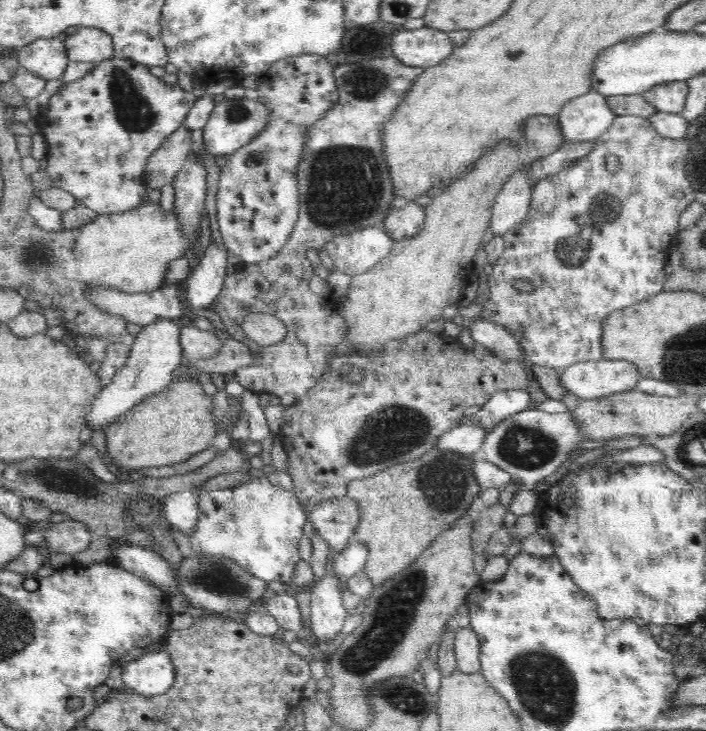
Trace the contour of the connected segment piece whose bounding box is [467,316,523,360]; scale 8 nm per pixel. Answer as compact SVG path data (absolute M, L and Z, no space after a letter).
M479 316L467 326L472 340L484 344L487 354L517 360L523 357L520 343L514 338L514 333L510 333L506 327Z

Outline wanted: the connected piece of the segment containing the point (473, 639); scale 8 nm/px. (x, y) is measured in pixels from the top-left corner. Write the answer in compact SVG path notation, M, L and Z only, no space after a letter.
M472 627L456 628L454 654L458 671L472 674L481 670L480 641Z

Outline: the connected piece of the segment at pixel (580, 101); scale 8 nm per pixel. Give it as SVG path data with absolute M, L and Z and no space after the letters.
M591 89L567 102L558 115L558 125L564 142L582 142L597 139L606 132L617 117L604 96Z

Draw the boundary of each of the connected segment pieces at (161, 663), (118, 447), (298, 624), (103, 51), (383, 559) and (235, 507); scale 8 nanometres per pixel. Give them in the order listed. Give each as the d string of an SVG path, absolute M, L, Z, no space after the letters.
M165 639L157 651L138 652L122 662L123 684L143 696L155 696L167 692L174 684L176 671L166 651Z
M183 373L180 375L182 376L174 377L173 381L160 393L154 393L145 398L140 405L125 412L112 425L103 430L106 434L108 454L112 458L110 466L117 473L123 476L142 468L160 468L159 466L184 462L211 446L212 440L219 432L217 422L213 418L215 410L213 398L204 393L197 380L190 376L185 377Z
M287 591L265 599L266 612L270 613L284 630L299 633L306 628L306 621L300 615L300 605L294 593Z
M79 27L64 41L69 62L91 62L108 60L113 56L114 43L112 37L103 30Z
M433 447L421 458L397 464L368 478L349 483L345 496L354 499L360 509L360 522L351 539L352 542L360 542L368 548L364 571L370 577L374 588L408 568L434 543L439 534L446 532L471 506L485 502L480 496L482 489L473 474L471 458L470 455L463 456Z
M262 477L230 489L204 491L198 497L198 524L188 536L200 543L200 554L230 558L240 568L265 581L291 583L294 568L301 560L300 538L308 521L308 511L292 491L274 486Z

